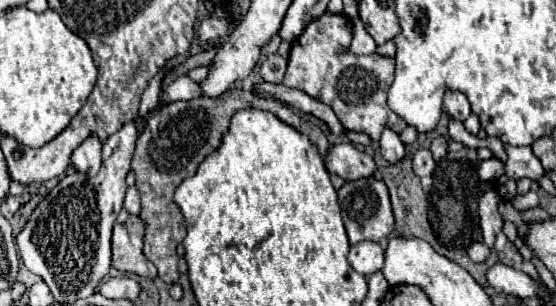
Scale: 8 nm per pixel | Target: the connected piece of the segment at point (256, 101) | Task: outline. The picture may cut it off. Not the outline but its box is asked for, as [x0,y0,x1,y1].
[131,90,331,284]

